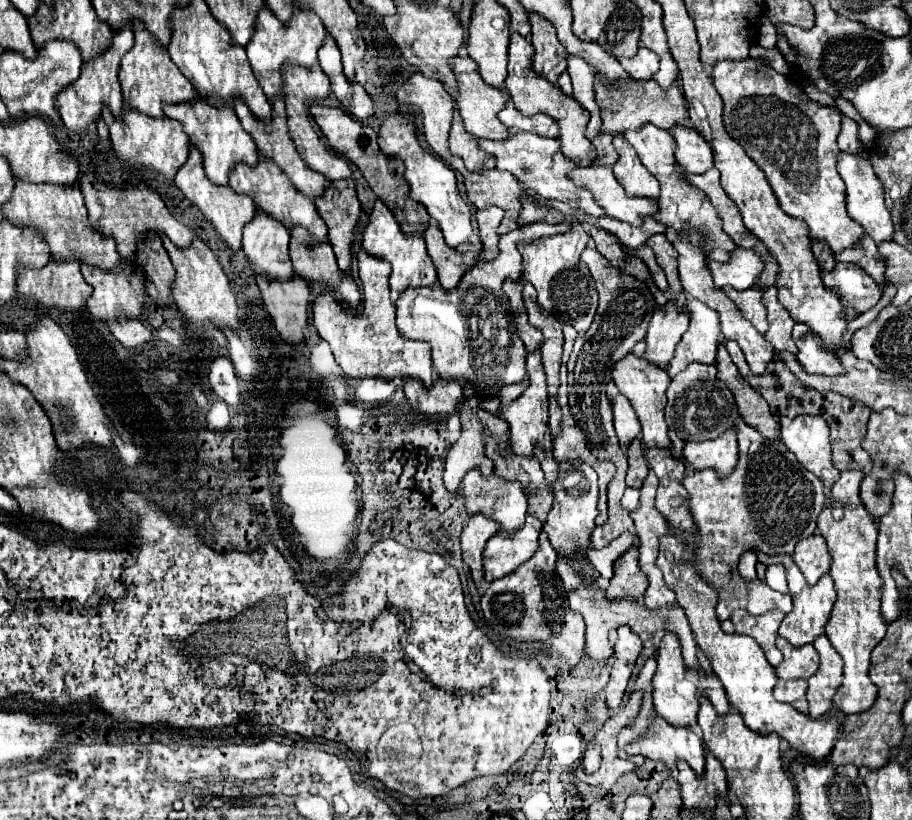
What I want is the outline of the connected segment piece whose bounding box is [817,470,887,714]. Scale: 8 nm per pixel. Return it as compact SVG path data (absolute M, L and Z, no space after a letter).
M845 470L831 488L831 498L841 502L843 506L841 504L831 506L835 520L831 516L829 506L825 506L825 510L817 520L817 532L827 540L827 548L831 552L829 576L833 578L837 592L831 618L827 622L827 638L845 662L843 684L835 694L835 708L841 710L843 714L863 712L875 702L875 684L869 680L869 656L871 650L879 644L879 640L883 640L887 630L887 622L879 612L883 580L875 568L877 526L869 516L869 512L863 508L863 502L859 498L861 480L863 474L859 470Z

